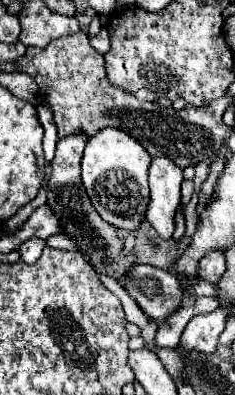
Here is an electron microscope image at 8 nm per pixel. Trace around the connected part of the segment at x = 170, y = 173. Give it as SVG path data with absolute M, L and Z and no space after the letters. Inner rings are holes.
M153 158L149 166L151 202L147 206L145 220L157 230L163 240L173 238L173 218L181 202L183 170L169 162L169 158Z

